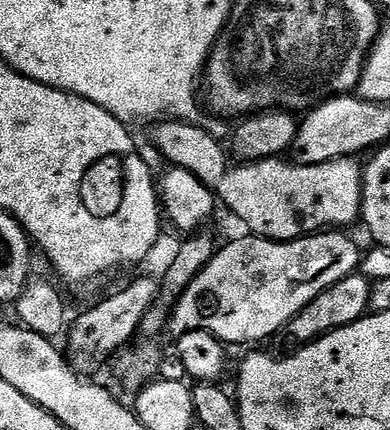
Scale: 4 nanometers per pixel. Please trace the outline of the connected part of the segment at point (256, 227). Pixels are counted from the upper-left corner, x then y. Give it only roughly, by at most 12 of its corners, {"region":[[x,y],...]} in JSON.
{"region":[[199,123],[152,140],[254,236],[296,240],[362,216],[362,168],[229,153]]}

